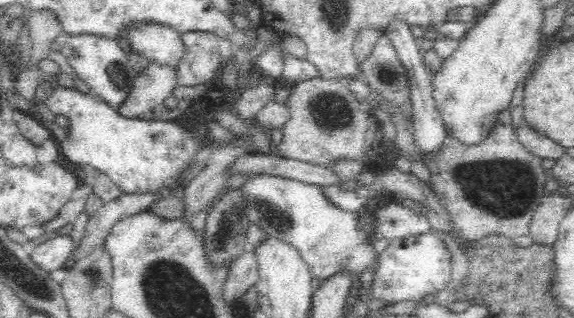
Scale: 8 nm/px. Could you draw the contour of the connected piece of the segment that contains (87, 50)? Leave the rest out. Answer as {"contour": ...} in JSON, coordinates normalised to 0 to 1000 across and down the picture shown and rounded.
{"contour":[[[110,97],[89,135],[87,160],[110,170],[120,208],[134,226],[136,242],[155,267],[157,289],[190,330],[206,343],[225,311],[240,226],[232,220],[221,173],[221,151],[207,126],[155,104],[124,110]]]}

